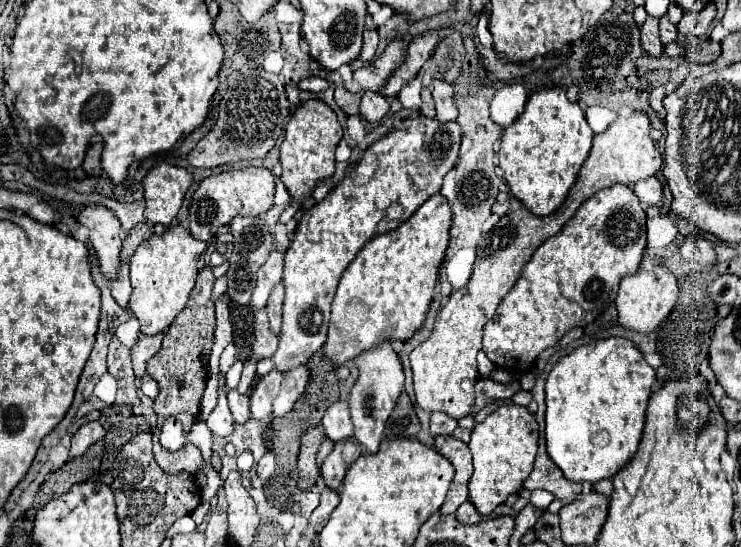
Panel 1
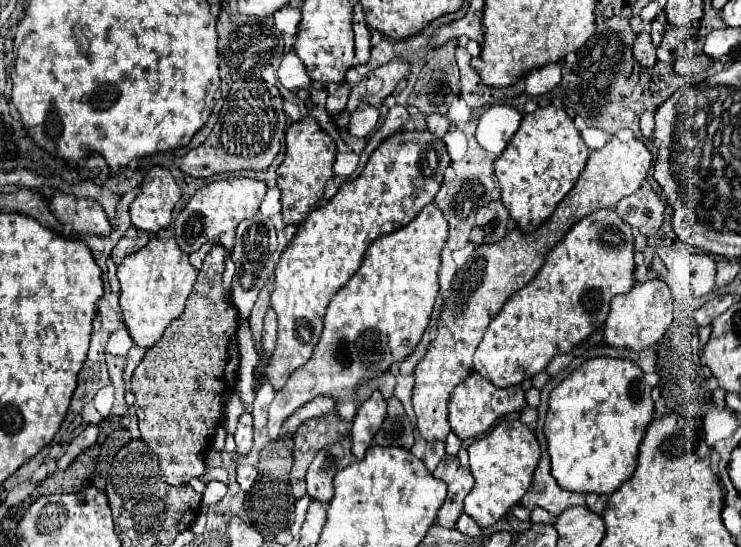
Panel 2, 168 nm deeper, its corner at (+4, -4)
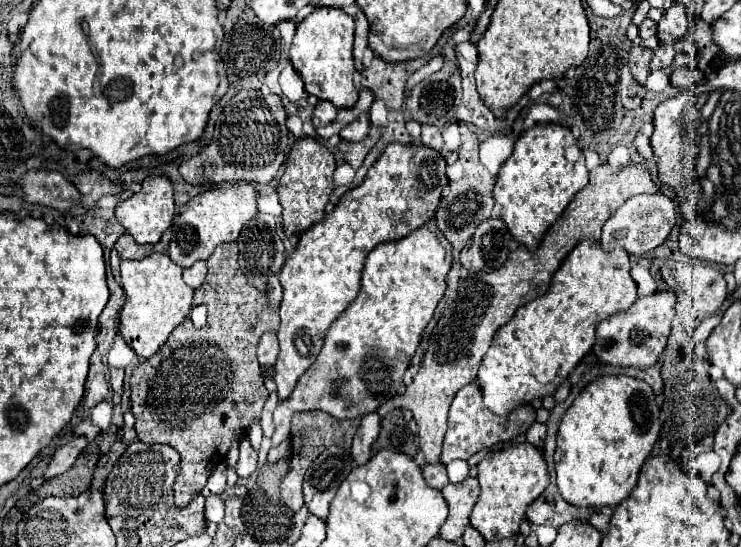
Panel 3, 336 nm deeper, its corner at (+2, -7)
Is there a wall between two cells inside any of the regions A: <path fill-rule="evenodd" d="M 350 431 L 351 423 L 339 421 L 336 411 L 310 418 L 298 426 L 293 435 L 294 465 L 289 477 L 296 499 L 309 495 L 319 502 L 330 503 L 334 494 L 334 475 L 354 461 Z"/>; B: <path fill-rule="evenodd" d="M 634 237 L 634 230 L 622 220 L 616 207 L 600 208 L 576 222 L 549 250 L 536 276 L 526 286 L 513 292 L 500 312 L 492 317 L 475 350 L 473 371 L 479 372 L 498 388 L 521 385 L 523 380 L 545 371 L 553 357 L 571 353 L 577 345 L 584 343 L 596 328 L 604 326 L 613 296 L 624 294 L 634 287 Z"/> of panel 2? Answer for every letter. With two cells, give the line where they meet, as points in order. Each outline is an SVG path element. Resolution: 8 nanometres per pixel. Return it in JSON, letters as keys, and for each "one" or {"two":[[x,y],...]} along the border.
{"A":{"two":[[348,435],[326,445],[311,460],[305,473],[307,494]]},"B":"one"}

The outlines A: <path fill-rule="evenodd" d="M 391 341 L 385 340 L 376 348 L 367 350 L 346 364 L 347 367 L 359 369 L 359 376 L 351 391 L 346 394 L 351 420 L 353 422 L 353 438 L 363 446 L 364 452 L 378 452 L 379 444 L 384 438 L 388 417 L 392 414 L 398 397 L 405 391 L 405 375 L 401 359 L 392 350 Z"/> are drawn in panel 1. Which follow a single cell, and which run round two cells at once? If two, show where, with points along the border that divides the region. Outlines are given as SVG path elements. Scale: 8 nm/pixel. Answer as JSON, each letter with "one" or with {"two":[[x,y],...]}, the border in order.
{"A":"one"}

